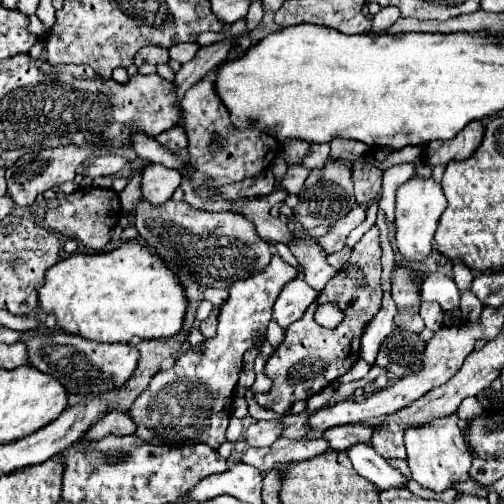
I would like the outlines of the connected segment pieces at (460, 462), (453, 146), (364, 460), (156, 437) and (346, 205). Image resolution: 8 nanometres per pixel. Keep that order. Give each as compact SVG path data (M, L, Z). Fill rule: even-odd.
M455 414L447 418L437 418L433 422L425 422L421 426L411 426L405 430L405 448L407 448L407 464L411 468L411 478L425 488L435 492L443 492L451 488L453 482L463 482L469 478L469 468L473 454L463 440L463 428Z
M479 120L469 122L453 140L435 140L425 146L423 160L431 166L447 164L451 160L465 160L475 152L483 140L483 126Z
M359 444L359 446L351 446L351 450L347 450L353 468L359 476L367 478L369 482L373 482L379 490L389 490L389 488L407 488L407 480L405 476L393 468L385 458L381 458L371 446L367 444Z
M275 252L265 270L235 282L229 288L229 300L219 312L217 336L189 348L189 352L175 362L175 368L155 374L151 386L135 400L135 406L131 406L129 414L139 426L135 434L159 446L205 442L211 448L219 448L227 440L225 430L231 418L237 378L243 368L243 354L265 336L281 288L299 274L297 266L291 266Z
M329 158L323 168L313 168L303 184L303 202L301 202L301 192L297 196L299 196L299 204L293 208L293 216L303 228L315 228L321 224L331 226L339 218L343 218L343 214L349 214L357 206L353 198L351 170L345 166L343 160L335 160L335 158Z

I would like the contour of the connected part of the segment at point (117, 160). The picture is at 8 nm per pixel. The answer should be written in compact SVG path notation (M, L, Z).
M103 154L99 158L93 158L93 162L85 168L85 176L97 178L97 176L115 176L125 168L127 160L117 154Z

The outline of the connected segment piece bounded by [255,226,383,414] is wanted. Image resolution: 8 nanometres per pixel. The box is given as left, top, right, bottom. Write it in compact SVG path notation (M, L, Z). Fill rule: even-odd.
M373 226L353 246L353 252L351 252L349 260L351 260L351 264L355 264L355 266L359 266L363 270L365 286L357 284L345 272L337 272L327 282L327 286L317 296L317 300L307 308L303 318L293 322L285 330L283 342L275 348L275 352L267 360L263 374L273 380L273 390L269 394L255 394L255 400L257 400L259 406L283 414L283 412L287 412L291 408L293 402L307 400L313 394L327 388L331 382L335 382L347 370L351 370L351 366L359 360L361 336L363 336L367 324L381 310L381 300L383 300L383 290L381 290L381 246L379 246L379 230L377 230L377 226ZM329 300L339 300L339 308L343 308L343 314L345 314L341 324L337 328L333 328L333 330L323 328L313 320L313 314L315 314L317 306L325 304Z

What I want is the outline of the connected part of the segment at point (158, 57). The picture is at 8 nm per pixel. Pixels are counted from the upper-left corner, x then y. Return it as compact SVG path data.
M145 46L143 50L139 50L139 54L135 56L135 66L143 66L143 64L167 64L169 62L169 52L167 48L159 48L159 46Z

